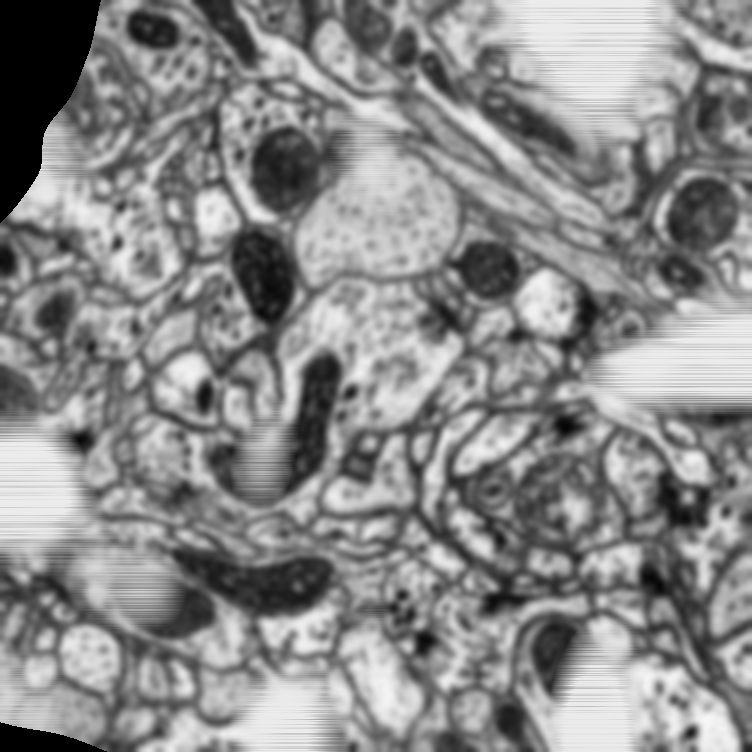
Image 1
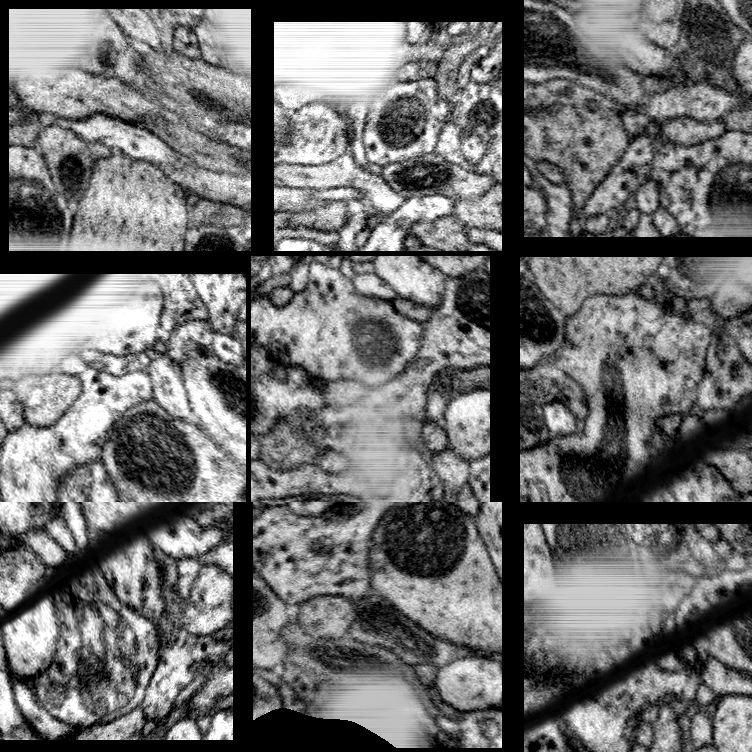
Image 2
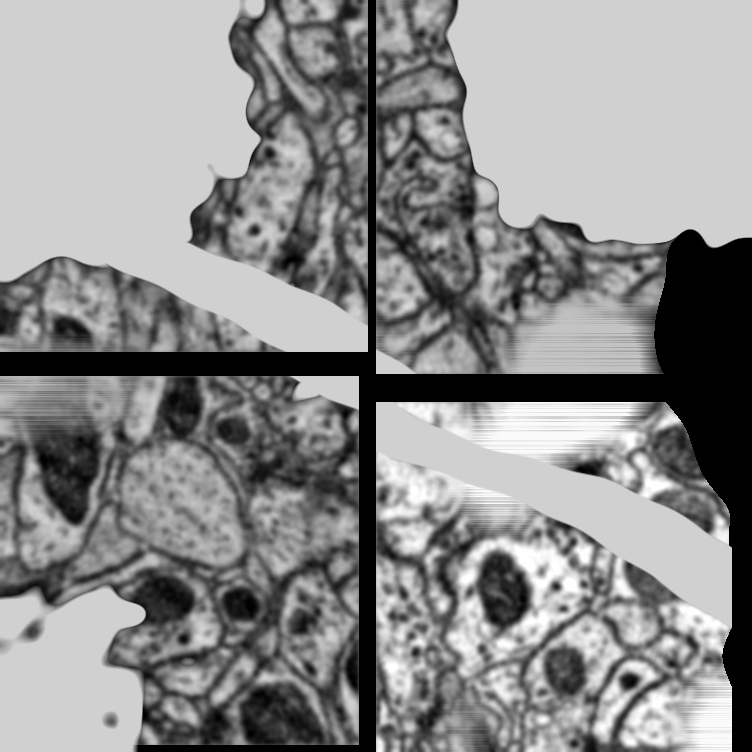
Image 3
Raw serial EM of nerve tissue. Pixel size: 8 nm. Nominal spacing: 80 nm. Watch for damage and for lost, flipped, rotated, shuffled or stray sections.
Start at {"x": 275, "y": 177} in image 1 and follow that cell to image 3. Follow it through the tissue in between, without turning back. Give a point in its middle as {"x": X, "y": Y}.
{"x": 169, "y": 613}

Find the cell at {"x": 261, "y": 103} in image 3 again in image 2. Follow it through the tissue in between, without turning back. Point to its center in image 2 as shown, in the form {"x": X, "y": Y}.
{"x": 448, "y": 235}

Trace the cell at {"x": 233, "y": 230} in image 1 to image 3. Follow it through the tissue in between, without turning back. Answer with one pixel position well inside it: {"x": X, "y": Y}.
{"x": 190, "y": 678}

